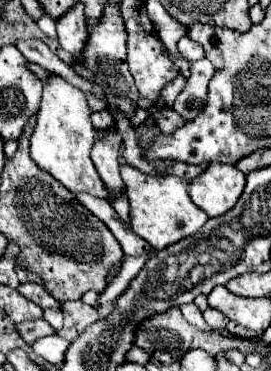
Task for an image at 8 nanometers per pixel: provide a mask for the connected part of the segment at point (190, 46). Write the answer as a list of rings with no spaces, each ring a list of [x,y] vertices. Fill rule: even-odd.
[[[187,35],[179,39],[177,51],[179,51],[179,55],[185,57],[187,61],[197,61],[197,59],[203,59],[203,57],[205,57],[205,53],[201,51],[201,45],[197,45],[195,41],[191,41]]]

